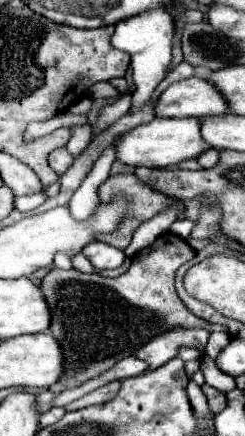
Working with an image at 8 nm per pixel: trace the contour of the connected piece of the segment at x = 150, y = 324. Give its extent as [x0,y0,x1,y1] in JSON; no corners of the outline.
[41,233,217,393]

